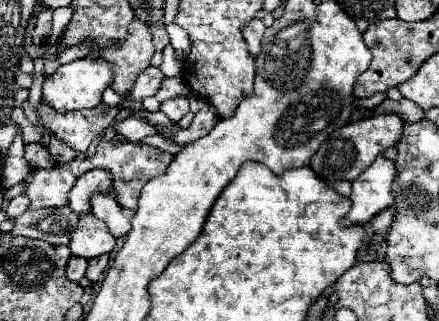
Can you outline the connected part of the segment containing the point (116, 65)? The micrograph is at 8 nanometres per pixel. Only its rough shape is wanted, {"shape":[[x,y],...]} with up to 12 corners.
{"shape":[[130,23],[124,45],[104,49],[112,87],[124,97],[150,65],[150,25]]}

